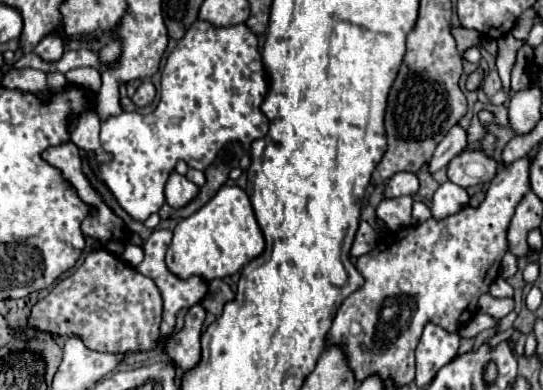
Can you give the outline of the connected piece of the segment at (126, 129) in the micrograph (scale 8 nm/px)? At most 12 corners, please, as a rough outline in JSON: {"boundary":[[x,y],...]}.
{"boundary":[[197,20],[151,114],[101,122],[95,176],[137,222],[177,160],[269,130],[257,36]]}

